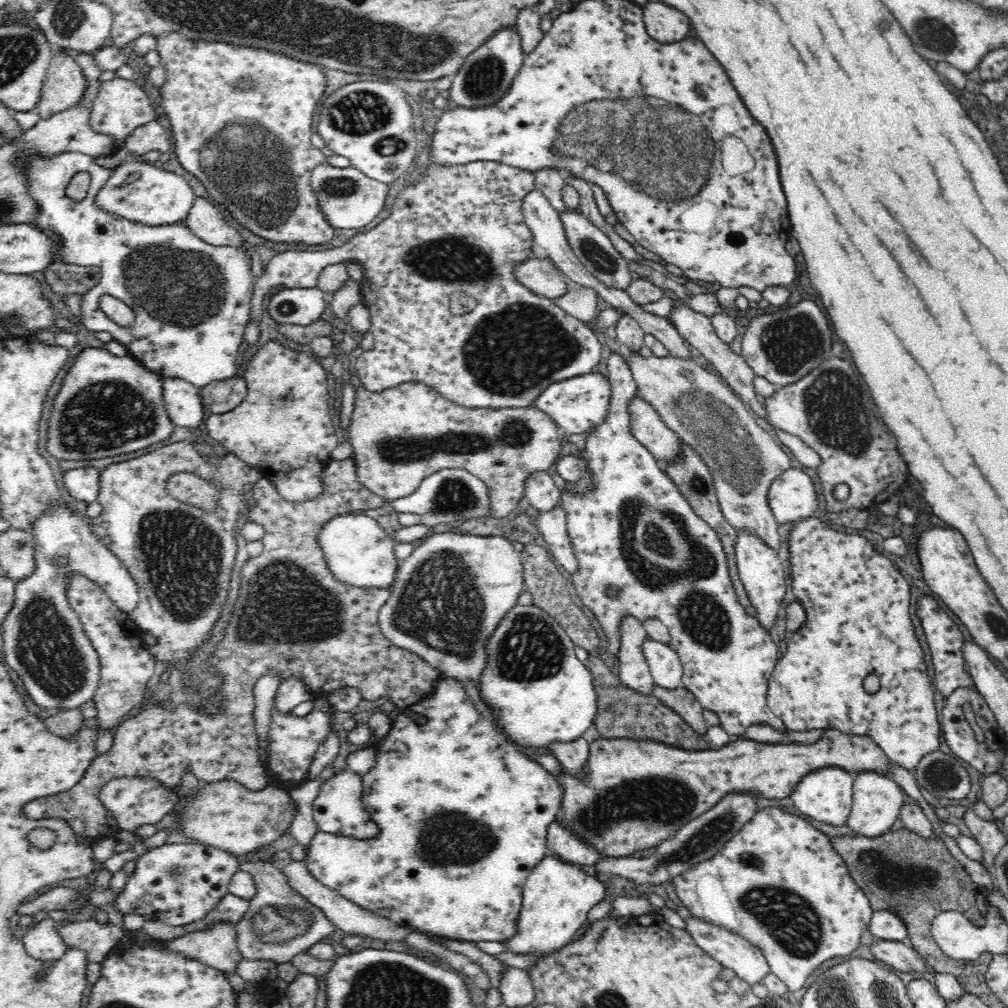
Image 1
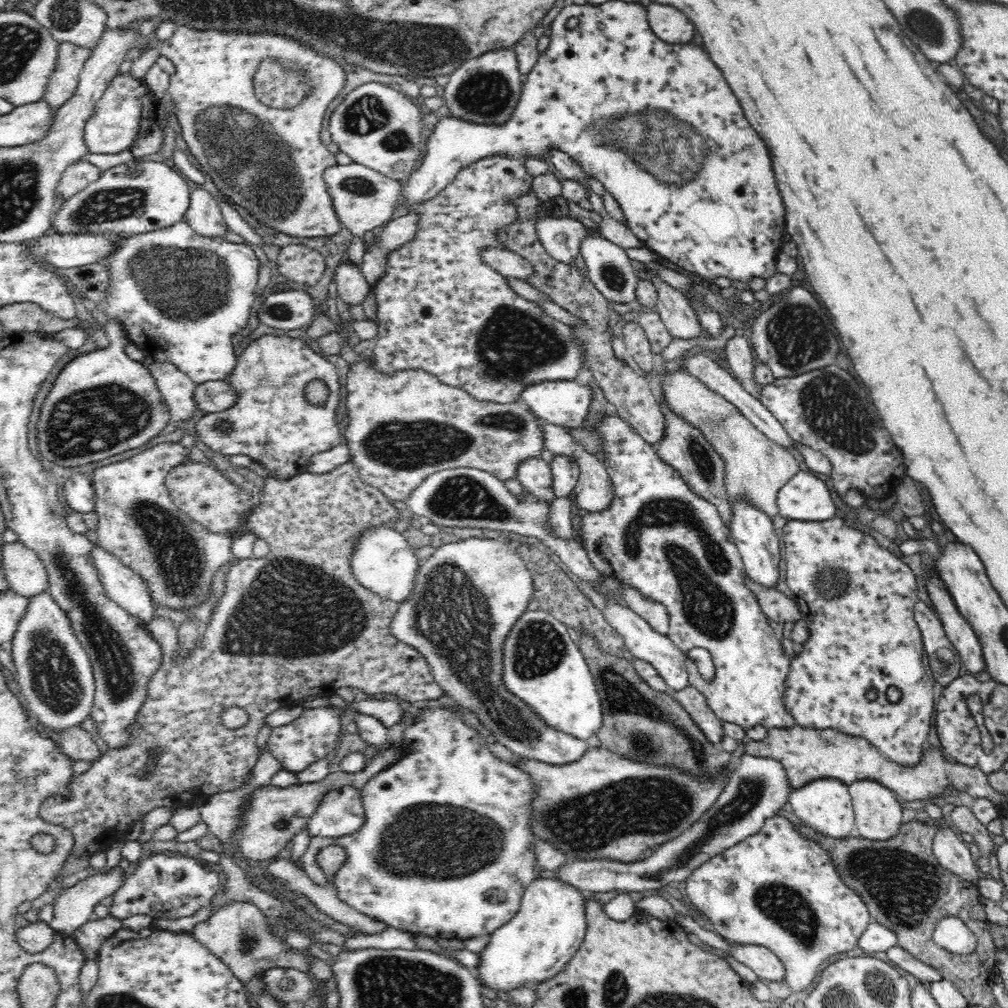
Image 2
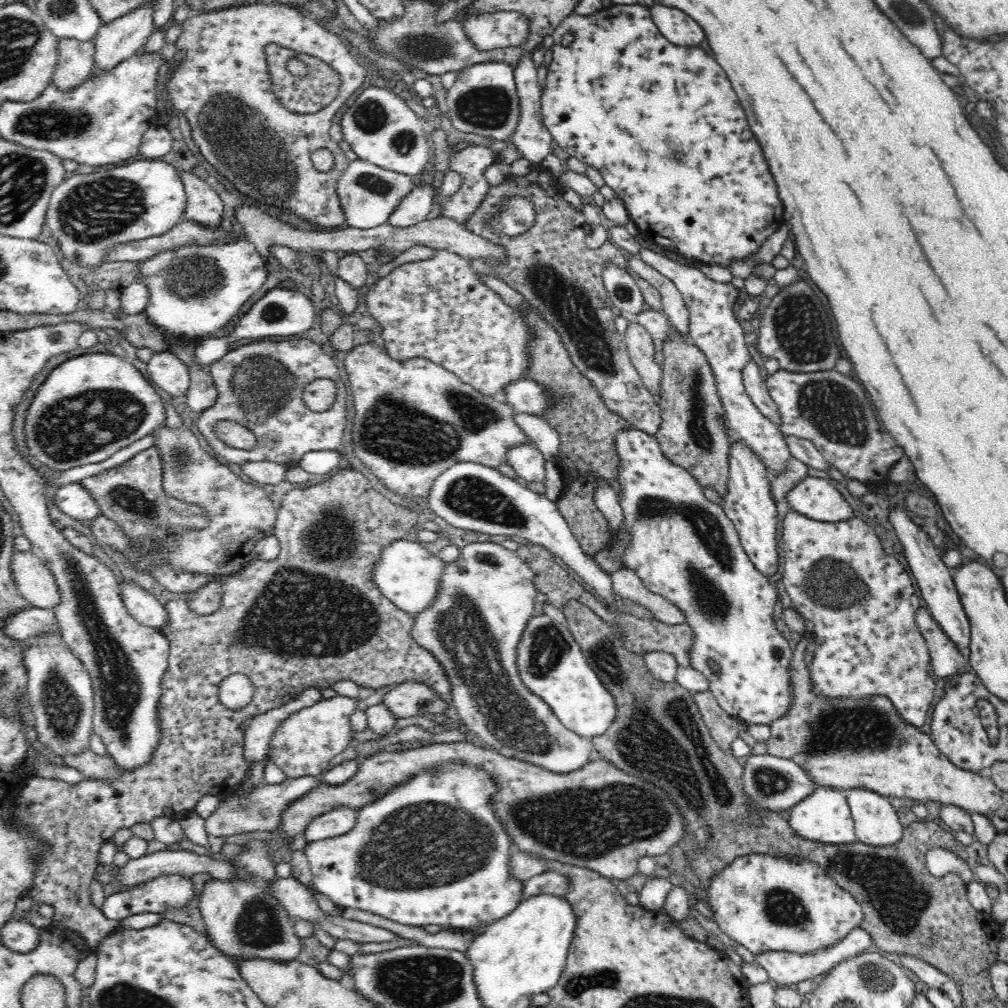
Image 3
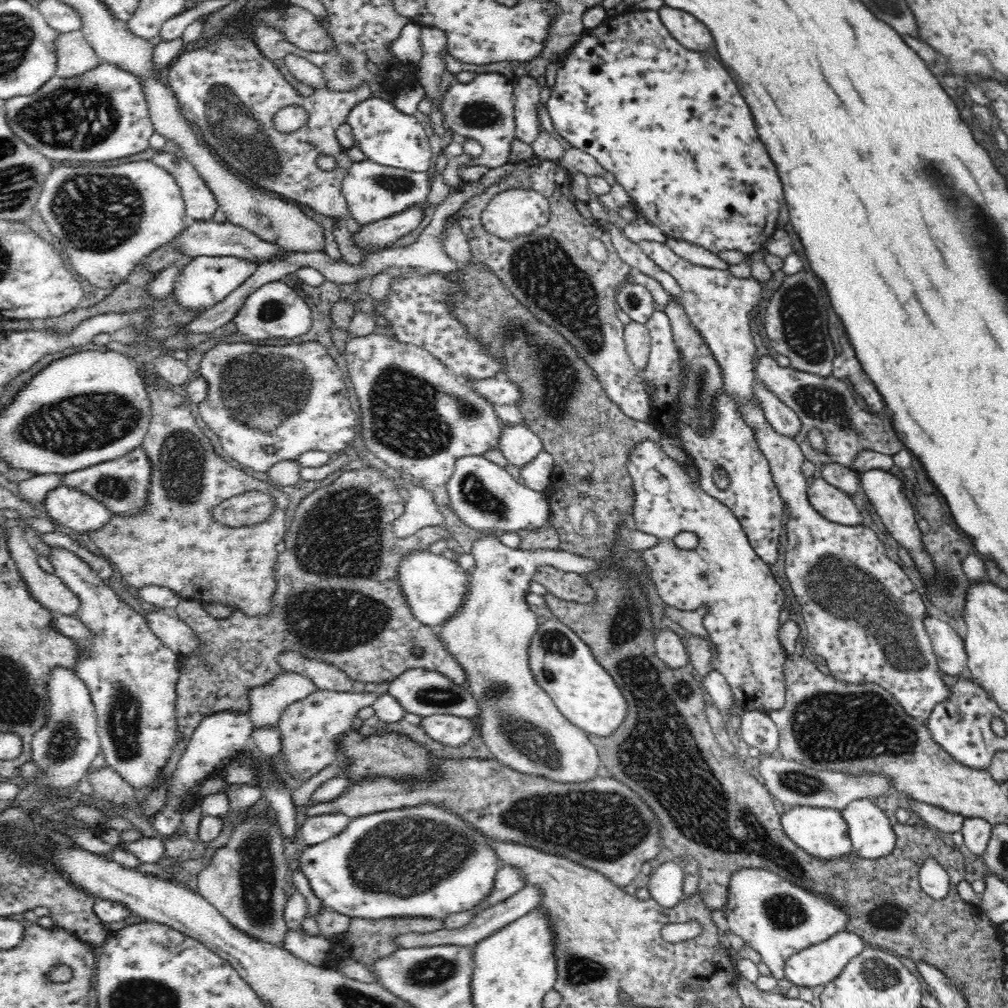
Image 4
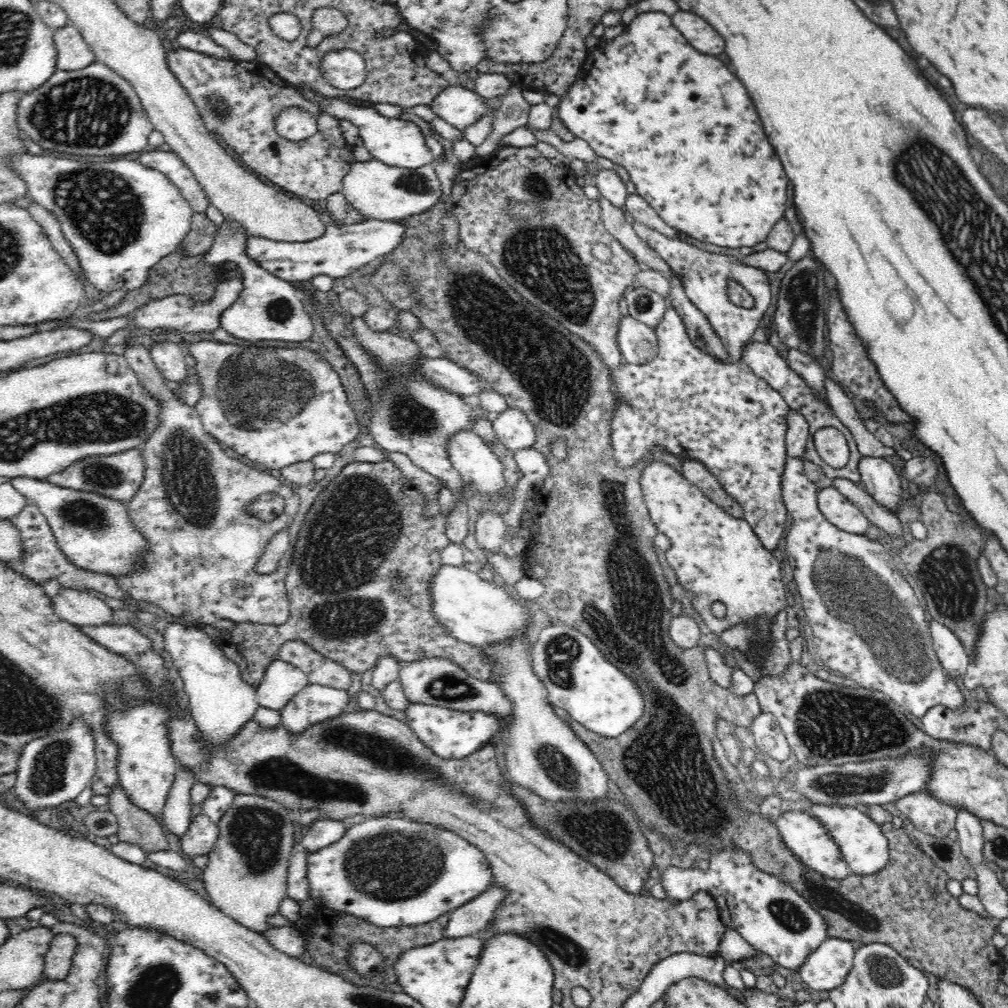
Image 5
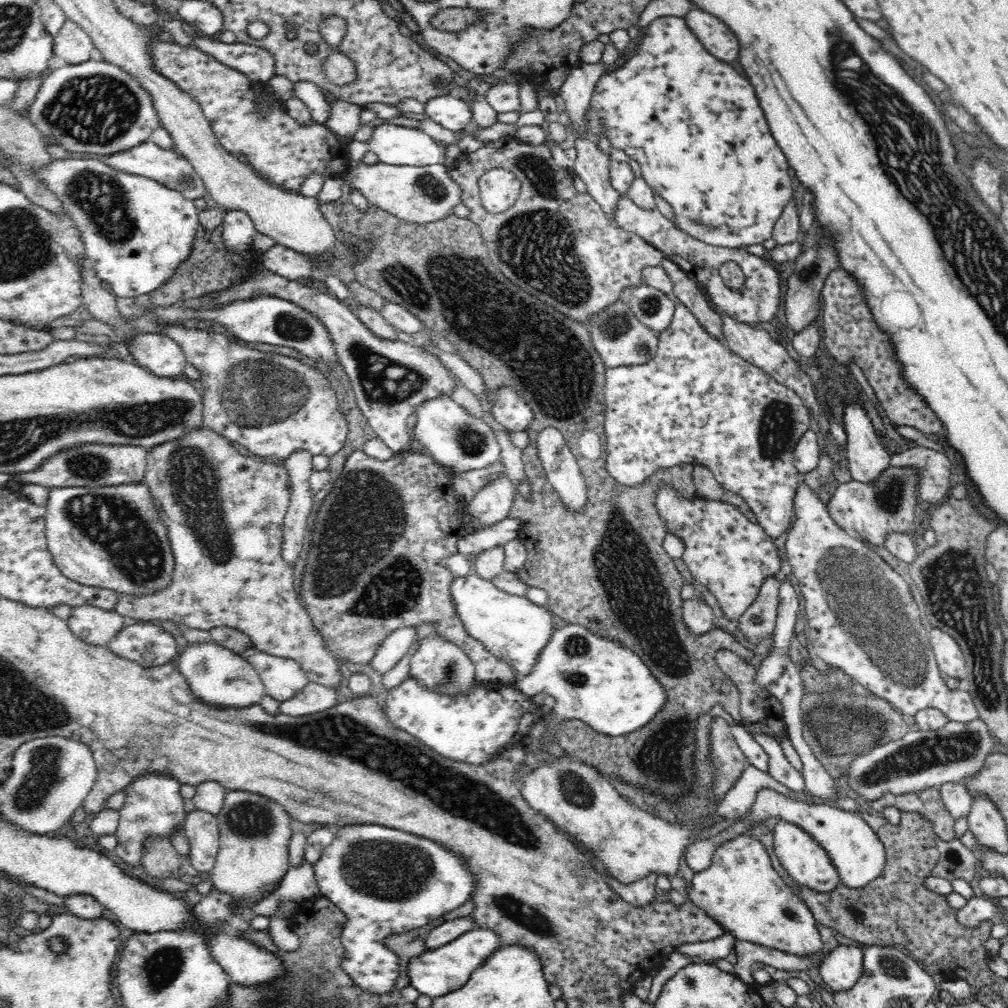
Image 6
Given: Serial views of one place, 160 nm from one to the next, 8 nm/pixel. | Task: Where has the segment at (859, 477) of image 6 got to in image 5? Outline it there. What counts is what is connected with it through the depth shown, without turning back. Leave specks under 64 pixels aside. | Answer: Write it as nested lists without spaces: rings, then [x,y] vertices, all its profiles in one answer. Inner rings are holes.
[[[862,457],[860,484],[878,505],[897,516],[903,501],[902,476],[886,459]]]

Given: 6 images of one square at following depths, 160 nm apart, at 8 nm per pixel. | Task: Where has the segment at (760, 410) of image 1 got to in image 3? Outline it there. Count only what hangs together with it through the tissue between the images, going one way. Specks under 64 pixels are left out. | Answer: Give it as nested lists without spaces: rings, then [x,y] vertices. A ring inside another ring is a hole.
[[[638,255],[628,259],[627,263],[628,270],[640,275],[640,278],[648,281],[658,290],[661,296],[661,308],[671,328],[679,335],[689,334],[689,310],[676,285],[669,278],[649,267]]]

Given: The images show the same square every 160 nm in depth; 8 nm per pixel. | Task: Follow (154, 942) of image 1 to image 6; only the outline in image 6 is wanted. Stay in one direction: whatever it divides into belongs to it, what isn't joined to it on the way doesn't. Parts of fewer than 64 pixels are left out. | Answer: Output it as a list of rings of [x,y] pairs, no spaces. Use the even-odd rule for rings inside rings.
[[[227,791],[222,810],[217,814],[219,823],[219,848],[211,870],[208,872],[213,890],[220,891],[236,901],[236,910],[240,907],[252,908],[260,902],[268,892],[274,892],[281,878],[290,868],[288,844],[291,835],[291,816],[286,809],[268,797],[246,791]]]

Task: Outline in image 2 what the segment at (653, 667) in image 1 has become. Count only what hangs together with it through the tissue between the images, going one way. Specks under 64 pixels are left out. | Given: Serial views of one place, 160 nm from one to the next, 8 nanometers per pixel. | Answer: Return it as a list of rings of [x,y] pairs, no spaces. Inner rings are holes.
[[[613,598],[607,599],[604,615],[611,627],[624,637],[627,654],[650,663],[671,691],[680,691],[689,686],[689,674],[685,666],[687,657],[667,635],[658,634],[646,620]]]

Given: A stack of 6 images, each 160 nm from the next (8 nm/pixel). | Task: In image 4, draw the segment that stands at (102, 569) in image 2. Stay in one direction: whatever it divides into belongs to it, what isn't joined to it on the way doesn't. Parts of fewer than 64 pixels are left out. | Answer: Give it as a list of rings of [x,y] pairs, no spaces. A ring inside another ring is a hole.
[[[145,610],[145,613],[143,618],[147,626],[160,637],[164,646],[171,648],[178,657],[190,656],[192,650],[196,651],[196,635],[192,634],[192,629],[180,618],[172,618],[160,610]]]

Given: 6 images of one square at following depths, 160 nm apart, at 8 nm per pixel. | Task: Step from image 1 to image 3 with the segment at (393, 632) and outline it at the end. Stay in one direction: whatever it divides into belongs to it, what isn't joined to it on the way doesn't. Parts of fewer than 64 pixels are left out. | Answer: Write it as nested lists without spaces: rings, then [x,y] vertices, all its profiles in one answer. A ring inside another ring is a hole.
[[[472,542],[460,548],[457,561],[445,563],[432,605],[412,615],[410,637],[431,652],[444,669],[451,686],[449,701],[456,707],[465,727],[504,756],[537,764],[550,772],[566,774],[588,762],[593,741],[568,730],[542,699],[524,687],[516,672],[516,646],[526,624],[536,614],[539,602],[533,572],[518,557],[516,550],[506,550],[494,542]]]

